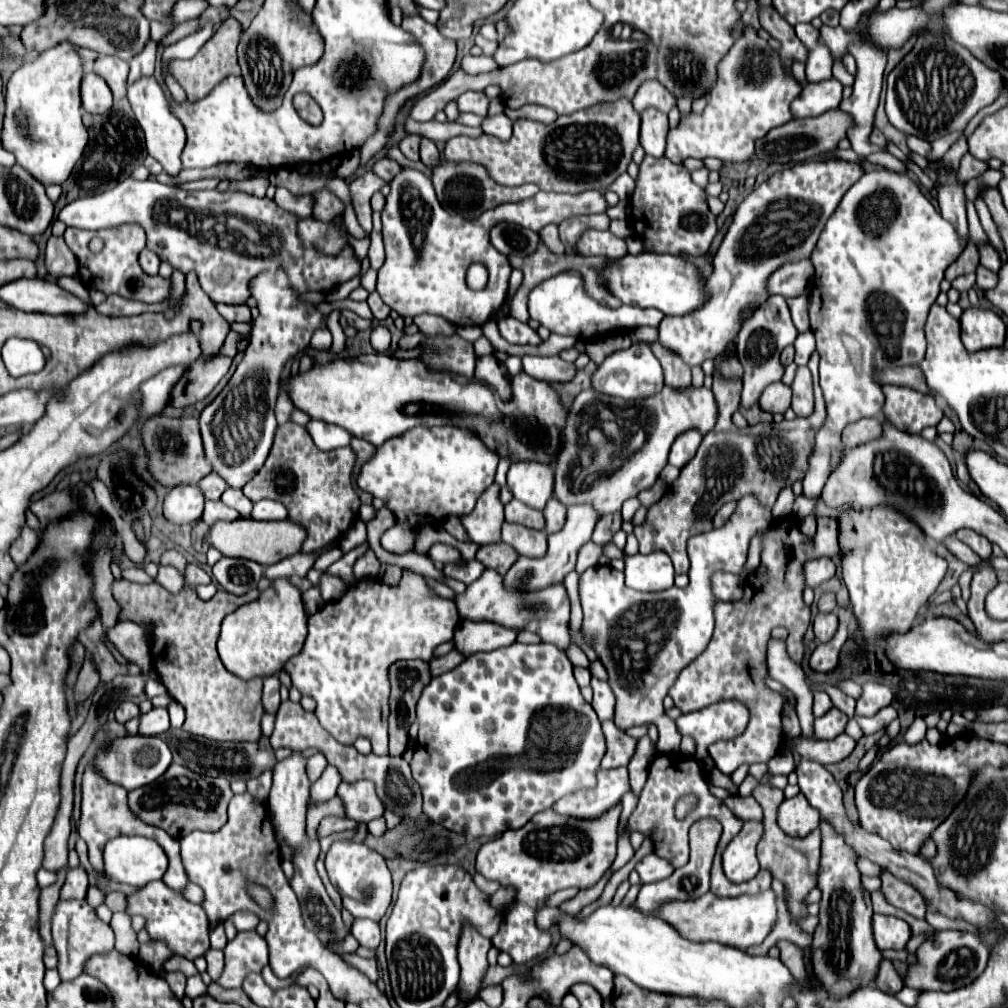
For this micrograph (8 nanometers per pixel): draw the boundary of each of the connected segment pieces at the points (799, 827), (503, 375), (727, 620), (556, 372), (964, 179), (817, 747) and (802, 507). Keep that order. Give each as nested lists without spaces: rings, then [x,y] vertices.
[[[800,793],[792,799],[784,799],[778,809],[778,825],[790,837],[806,837],[820,825],[820,813]]]
[[[484,355],[484,357],[476,359],[476,377],[484,383],[494,385],[500,391],[500,395],[504,399],[508,399],[508,395],[510,395],[508,373],[506,373],[504,365],[494,355]]]
[[[818,517],[818,529],[816,537],[810,543],[804,535],[802,537],[802,557],[794,555],[792,551],[792,563],[788,555],[788,543],[792,543],[792,537],[798,537],[796,521],[784,519],[776,525],[774,531],[766,533],[764,537],[764,551],[762,551],[762,565],[768,569],[768,577],[750,577],[750,587],[746,587],[746,599],[738,603],[716,603],[714,615],[716,615],[716,629],[708,643],[708,647],[688,665],[680,671],[678,679],[670,687],[668,695],[674,699],[674,705],[680,707],[684,713],[702,709],[710,703],[722,701],[722,699],[740,699],[750,707],[750,719],[748,726],[742,735],[734,740],[718,741],[709,746],[708,752],[714,759],[716,767],[730,775],[736,771],[740,763],[766,763],[770,761],[782,741],[782,697],[774,691],[770,691],[764,685],[766,677],[766,643],[770,639],[770,631],[778,625],[790,629],[790,635],[786,639],[788,653],[792,659],[802,661],[804,657],[804,645],[802,637],[806,633],[806,627],[810,623],[810,607],[802,601],[804,591],[804,577],[802,577],[802,565],[808,559],[814,557],[834,557],[840,555],[838,547],[838,525],[836,519],[830,517]]]
[[[524,355],[522,357],[522,367],[530,377],[546,381],[546,383],[566,383],[576,373],[574,363],[566,363],[560,357]]]
[[[967,153],[960,161],[958,180],[965,185],[970,179],[982,175],[988,168],[986,162],[980,161]]]
[[[842,733],[830,741],[816,741],[816,739],[798,739],[796,741],[796,739],[792,739],[792,745],[794,745],[794,751],[800,753],[802,757],[828,765],[828,763],[838,763],[838,761],[846,759],[852,753],[856,741],[852,737],[848,737],[846,733]]]
[[[800,495],[800,497],[794,501],[792,513],[796,513],[798,519],[804,519],[806,515],[812,515],[812,513],[814,513],[814,505],[816,505],[816,499],[804,499],[804,495]]]

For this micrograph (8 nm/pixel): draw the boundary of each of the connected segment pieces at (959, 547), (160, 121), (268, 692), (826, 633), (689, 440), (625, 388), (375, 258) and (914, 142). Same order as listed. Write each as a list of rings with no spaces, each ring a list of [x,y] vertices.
[[[948,537],[948,539],[944,539],[944,543],[946,543],[946,547],[948,547],[959,560],[967,565],[976,566],[982,563],[982,559],[980,559],[972,549],[968,548],[966,544],[956,539],[956,537]]]
[[[144,77],[144,79],[136,81],[128,89],[128,101],[132,105],[136,121],[140,123],[140,127],[142,127],[142,131],[146,135],[148,153],[162,163],[162,167],[164,167],[164,171],[168,175],[176,175],[182,169],[180,153],[182,153],[182,149],[186,145],[186,133],[184,133],[184,127],[182,127],[180,119],[176,119],[176,115],[172,115],[170,101],[164,95],[162,87],[158,85],[158,81],[154,77]]]
[[[276,675],[264,679],[264,695],[262,705],[266,713],[276,713],[280,705],[280,679]]]
[[[818,613],[814,619],[814,635],[820,643],[828,643],[828,639],[832,639],[832,635],[836,635],[838,631],[838,615],[832,613]]]
[[[688,429],[682,435],[678,435],[676,441],[672,443],[668,465],[684,467],[696,455],[696,449],[700,447],[700,443],[702,443],[702,433],[696,429]]]
[[[636,343],[624,351],[616,351],[604,359],[604,363],[592,375],[592,387],[600,393],[622,397],[622,399],[644,399],[664,387],[664,371],[656,355],[652,355],[650,345]]]
[[[372,231],[370,233],[370,251],[368,251],[372,269],[380,269],[384,263],[384,245],[382,245],[382,233],[380,231]]]
[[[908,135],[908,147],[910,147],[910,151],[914,151],[914,153],[918,153],[922,157],[928,157],[930,149],[932,149],[928,141],[924,141],[920,137],[914,137],[914,135]]]

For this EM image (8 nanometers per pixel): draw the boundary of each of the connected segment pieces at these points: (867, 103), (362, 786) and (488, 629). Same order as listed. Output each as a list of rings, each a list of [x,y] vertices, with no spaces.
[[[862,43],[862,45],[852,45],[850,53],[856,57],[856,65],[858,65],[858,73],[856,73],[856,83],[854,83],[854,93],[844,99],[840,103],[840,111],[846,111],[852,117],[852,127],[848,129],[848,141],[852,143],[852,149],[860,155],[860,157],[868,157],[874,151],[880,151],[880,147],[874,147],[868,137],[872,133],[874,127],[874,113],[878,107],[878,99],[880,99],[880,89],[882,89],[882,75],[884,75],[884,67],[886,67],[886,55],[884,51],[880,51],[874,45]]]
[[[356,781],[356,783],[340,783],[338,797],[344,803],[346,815],[356,821],[372,821],[382,817],[384,805],[378,799],[374,785],[370,781]]]
[[[460,621],[456,627],[456,649],[464,655],[472,655],[478,651],[492,651],[504,645],[512,645],[518,637],[520,629],[500,627],[500,623],[486,621]]]

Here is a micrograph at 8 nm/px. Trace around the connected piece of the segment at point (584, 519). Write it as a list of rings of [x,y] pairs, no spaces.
[[[578,503],[578,505],[568,507],[564,527],[558,533],[548,535],[546,557],[542,557],[542,559],[518,557],[516,563],[504,575],[504,587],[508,587],[508,591],[540,591],[540,587],[550,587],[552,583],[562,583],[564,577],[574,569],[580,547],[590,541],[598,519],[600,519],[600,513],[590,503]]]

